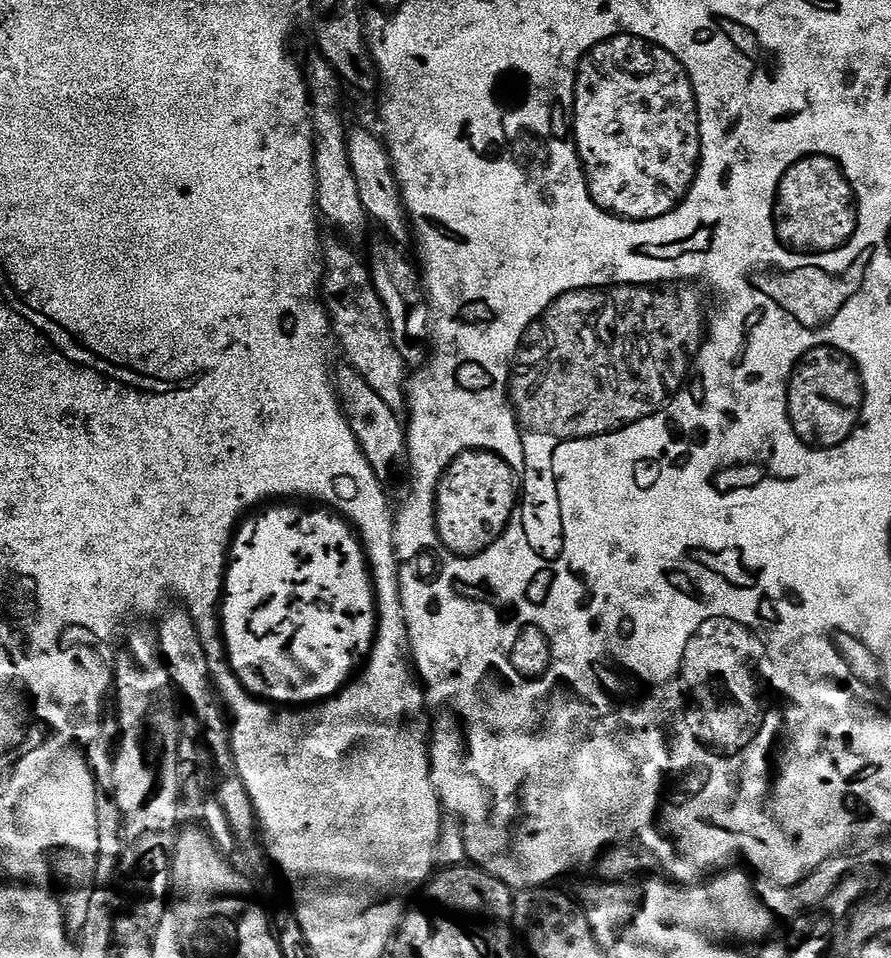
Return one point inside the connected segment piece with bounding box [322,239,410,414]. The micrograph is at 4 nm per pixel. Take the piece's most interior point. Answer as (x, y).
(359, 314)

